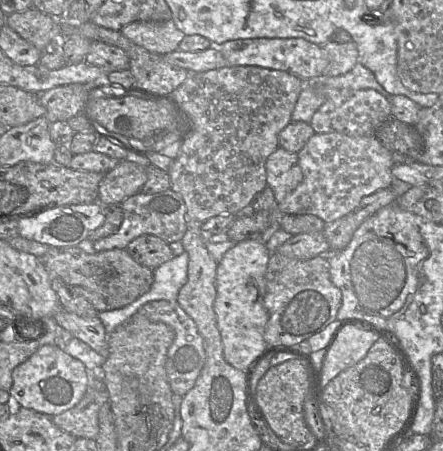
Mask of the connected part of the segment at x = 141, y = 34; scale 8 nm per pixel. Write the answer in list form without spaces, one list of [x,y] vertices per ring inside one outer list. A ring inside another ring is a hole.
[[[138,21],[125,25],[121,33],[135,44],[148,51],[164,55],[178,49],[185,37],[174,21]]]

